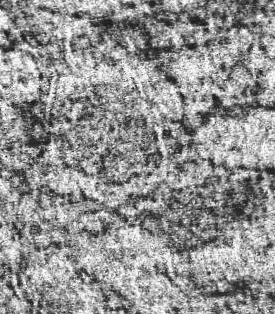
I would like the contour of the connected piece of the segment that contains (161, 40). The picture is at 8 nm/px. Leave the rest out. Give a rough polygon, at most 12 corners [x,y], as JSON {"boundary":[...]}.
{"boundary":[[165,20],[147,24],[153,48],[181,48],[185,38]]}

